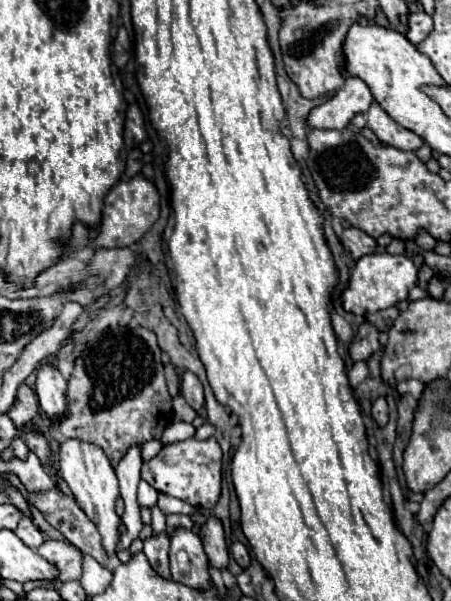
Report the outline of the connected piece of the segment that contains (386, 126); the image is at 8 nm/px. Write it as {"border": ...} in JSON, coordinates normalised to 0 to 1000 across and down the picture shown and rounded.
{"border":[[[831,170],[809,186],[809,200],[814,200],[814,213],[831,220],[831,226],[849,236],[849,243],[871,243],[880,250],[907,250],[907,253],[938,243],[933,226],[925,226],[920,220],[885,210]]]}

